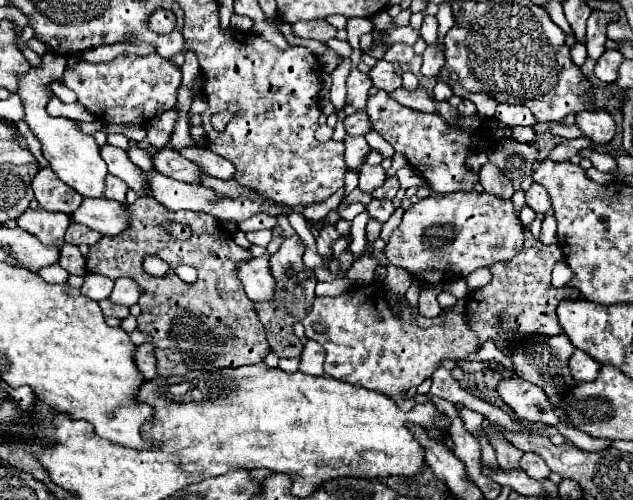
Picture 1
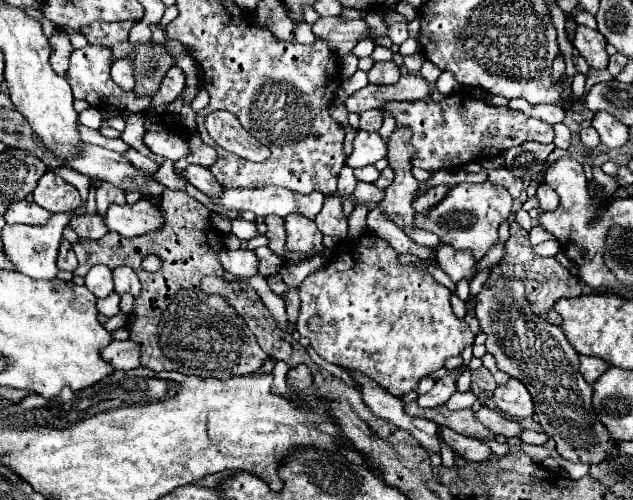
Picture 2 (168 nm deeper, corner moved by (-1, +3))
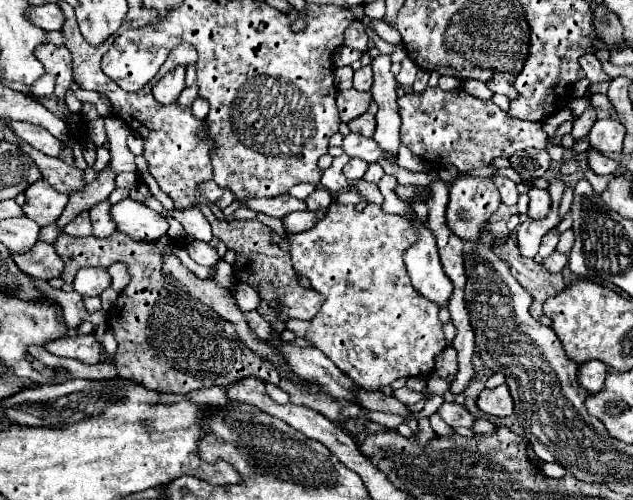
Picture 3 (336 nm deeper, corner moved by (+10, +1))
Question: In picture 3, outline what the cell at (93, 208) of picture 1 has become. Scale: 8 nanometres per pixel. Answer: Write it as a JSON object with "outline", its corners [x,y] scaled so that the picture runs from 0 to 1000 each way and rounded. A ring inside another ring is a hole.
{"outline":[[[204,396],[175,412],[175,436],[185,448],[185,460],[210,480],[248,480],[264,468],[267,456],[264,440],[254,428],[248,428],[226,404]]]}

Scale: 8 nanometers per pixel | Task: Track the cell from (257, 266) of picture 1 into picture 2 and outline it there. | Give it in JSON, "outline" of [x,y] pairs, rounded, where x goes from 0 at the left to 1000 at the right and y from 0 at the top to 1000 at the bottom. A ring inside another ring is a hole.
{"outline":[[[351,496],[344,504],[344,520],[354,532],[357,544],[367,544],[376,556],[395,556],[408,548],[408,516],[395,500],[357,500]]]}

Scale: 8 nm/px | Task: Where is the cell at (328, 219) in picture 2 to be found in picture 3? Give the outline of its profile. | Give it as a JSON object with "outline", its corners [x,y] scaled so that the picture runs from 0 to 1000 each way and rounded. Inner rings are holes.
{"outline":[[[501,376],[498,384],[491,384],[488,392],[485,392],[485,416],[491,420],[491,424],[504,424],[504,420],[517,420],[523,408],[526,408],[526,396],[523,396],[523,388],[517,384],[517,380],[510,380],[510,376]]]}

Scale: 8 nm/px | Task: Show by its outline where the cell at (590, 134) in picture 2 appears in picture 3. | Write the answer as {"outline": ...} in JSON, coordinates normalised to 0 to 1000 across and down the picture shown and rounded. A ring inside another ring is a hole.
{"outline":[[[927,216],[927,220],[905,244],[905,260],[902,260],[905,276],[908,276],[908,280],[924,276],[924,272],[930,268],[930,260],[934,260],[934,252],[937,252],[940,240],[943,240],[943,224],[940,224],[937,216]]]}

